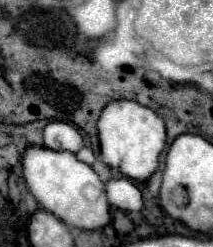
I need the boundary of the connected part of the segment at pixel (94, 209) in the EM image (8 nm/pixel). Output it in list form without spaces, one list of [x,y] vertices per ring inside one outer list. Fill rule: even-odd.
[[[29,147],[23,153],[23,179],[27,189],[33,193],[40,208],[55,213],[69,227],[79,229],[101,229],[111,221],[105,185],[99,175],[73,153],[59,153],[45,147]]]

